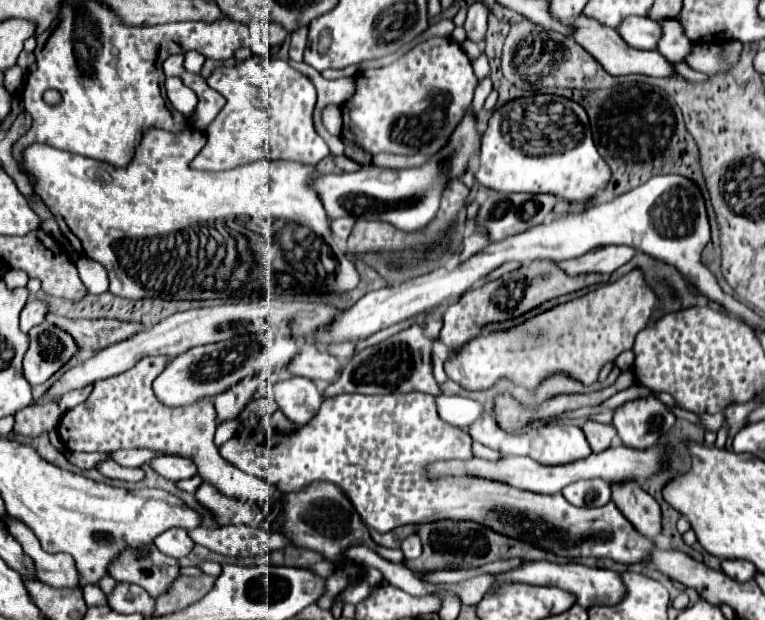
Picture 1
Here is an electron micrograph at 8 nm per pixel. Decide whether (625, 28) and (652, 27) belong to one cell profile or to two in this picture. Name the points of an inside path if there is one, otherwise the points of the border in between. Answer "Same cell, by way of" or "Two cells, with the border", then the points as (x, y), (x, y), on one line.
Same cell, by way of (638, 26)

